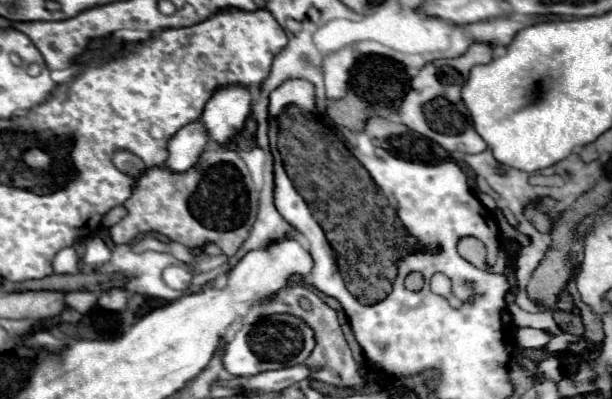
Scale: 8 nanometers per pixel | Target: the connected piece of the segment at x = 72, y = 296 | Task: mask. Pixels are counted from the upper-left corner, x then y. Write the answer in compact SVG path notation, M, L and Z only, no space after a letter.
M76 291L76 293L68 293L66 297L66 305L80 311L80 313L88 313L94 303L96 303L96 295L90 291Z

